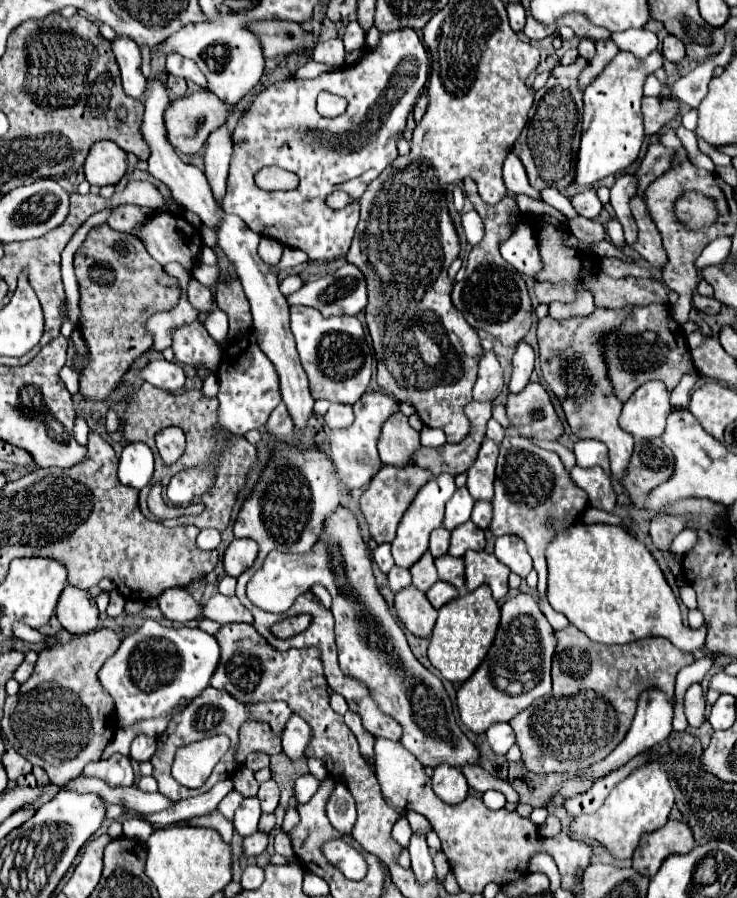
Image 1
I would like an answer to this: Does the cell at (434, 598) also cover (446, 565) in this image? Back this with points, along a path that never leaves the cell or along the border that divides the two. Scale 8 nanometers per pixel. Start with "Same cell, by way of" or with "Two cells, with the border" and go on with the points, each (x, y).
Two cells, with the border (438, 579), (442, 580), (443, 582), (448, 582), (450, 585), (453, 585), (458, 591), (462, 593)

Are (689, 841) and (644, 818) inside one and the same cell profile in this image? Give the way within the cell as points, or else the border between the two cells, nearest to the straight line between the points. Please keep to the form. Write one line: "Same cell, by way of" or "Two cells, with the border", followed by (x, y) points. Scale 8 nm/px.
Two cells, with the border (632, 858), (641, 838), (645, 834), (659, 830), (670, 820)

